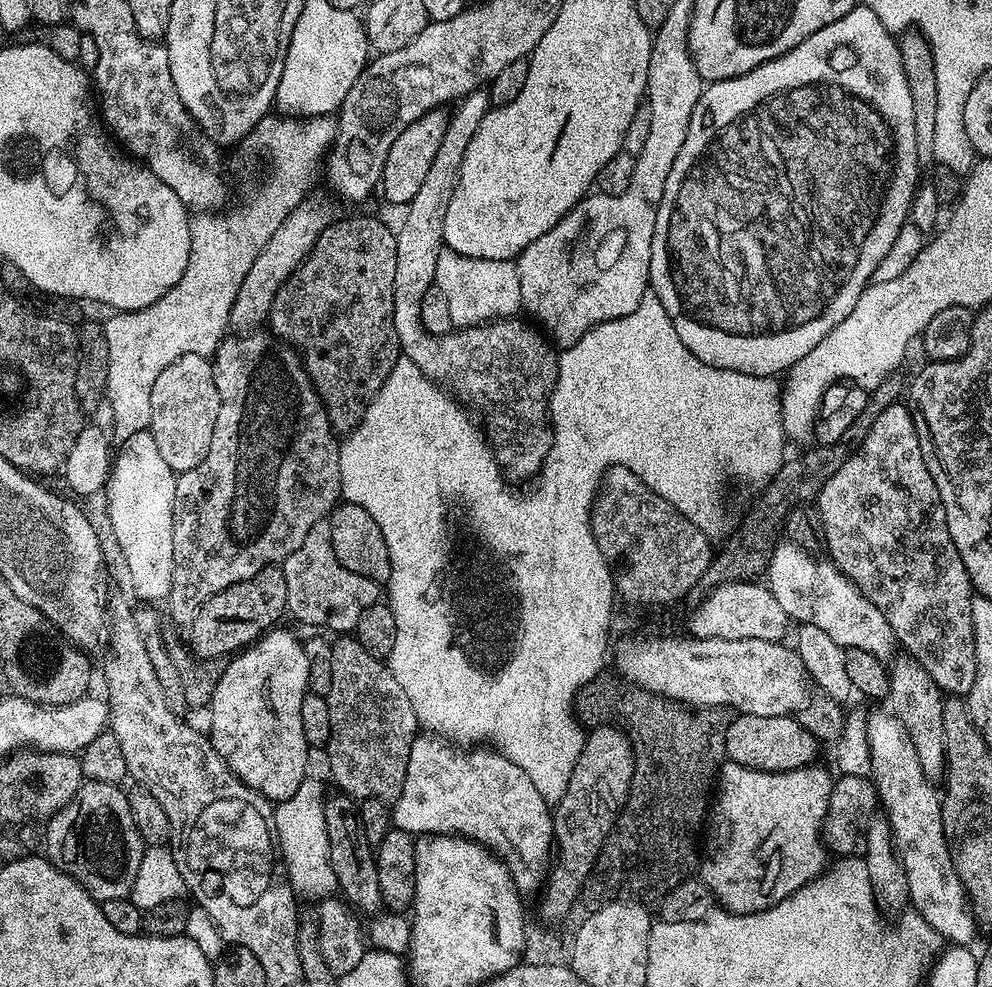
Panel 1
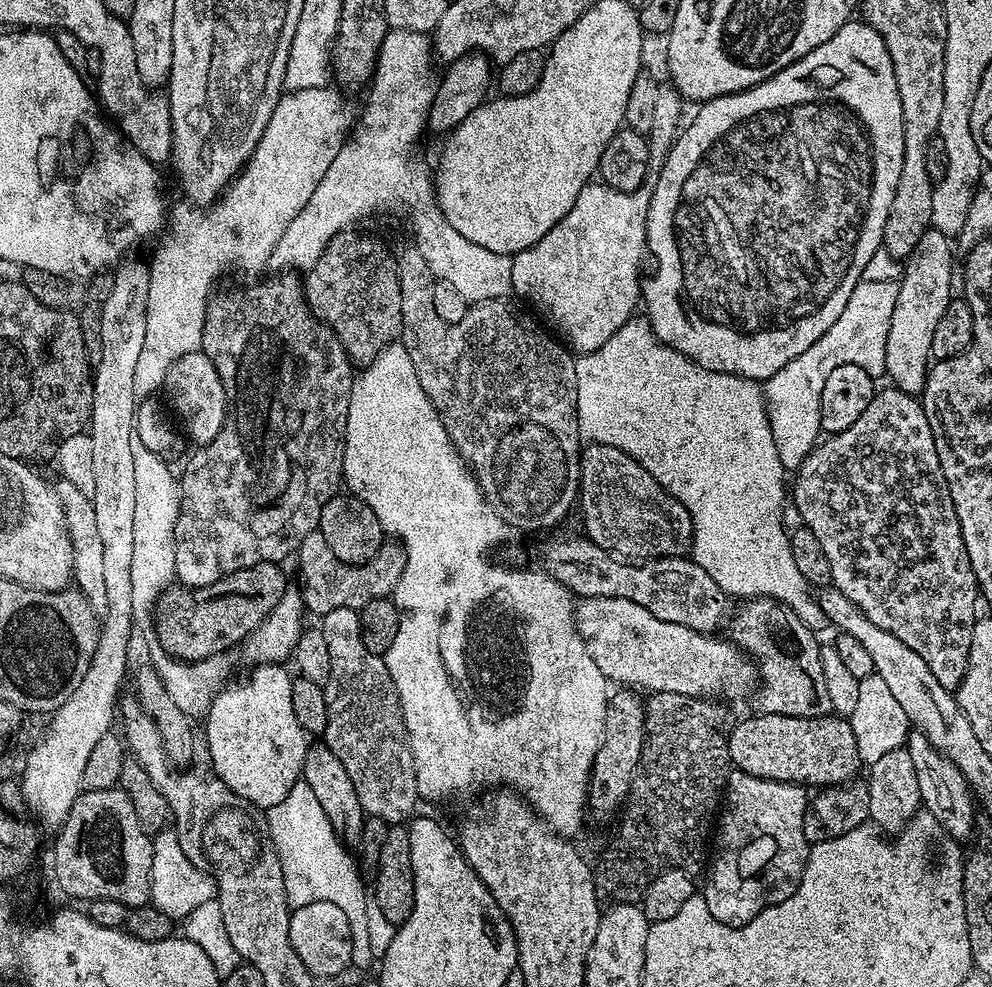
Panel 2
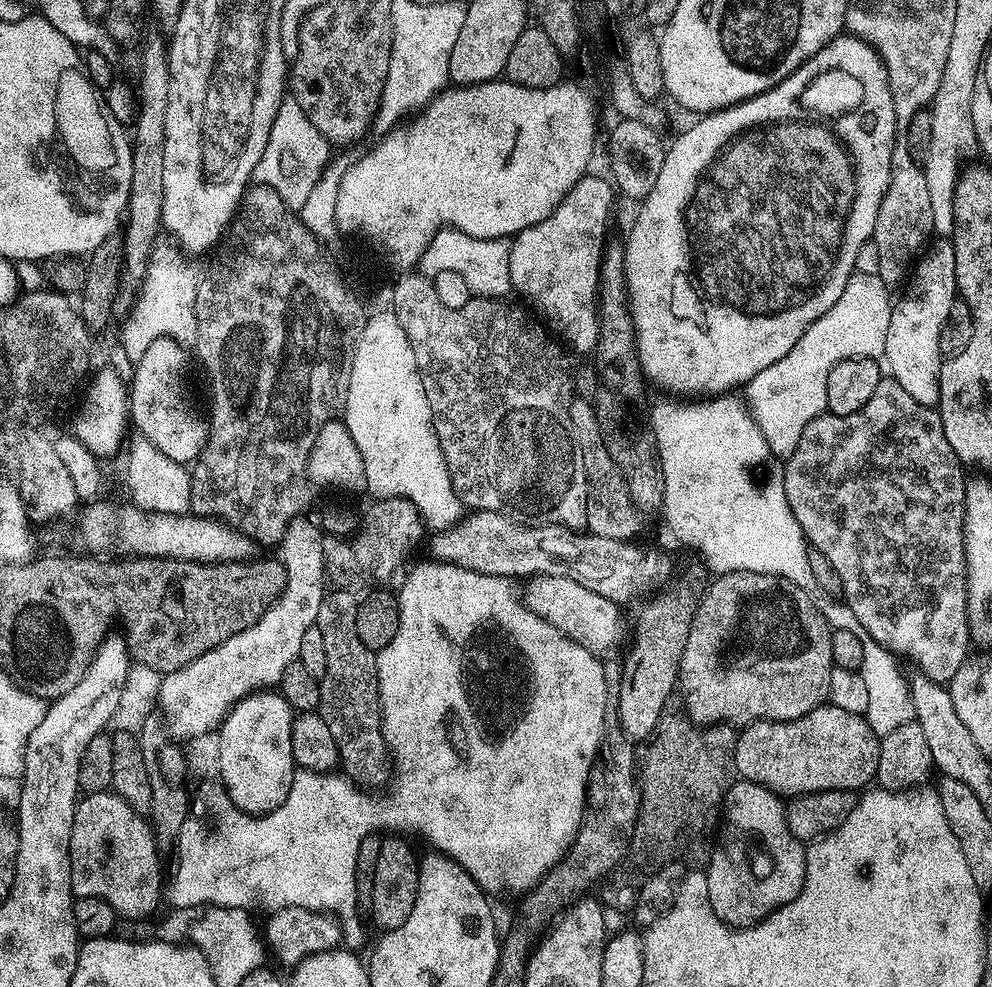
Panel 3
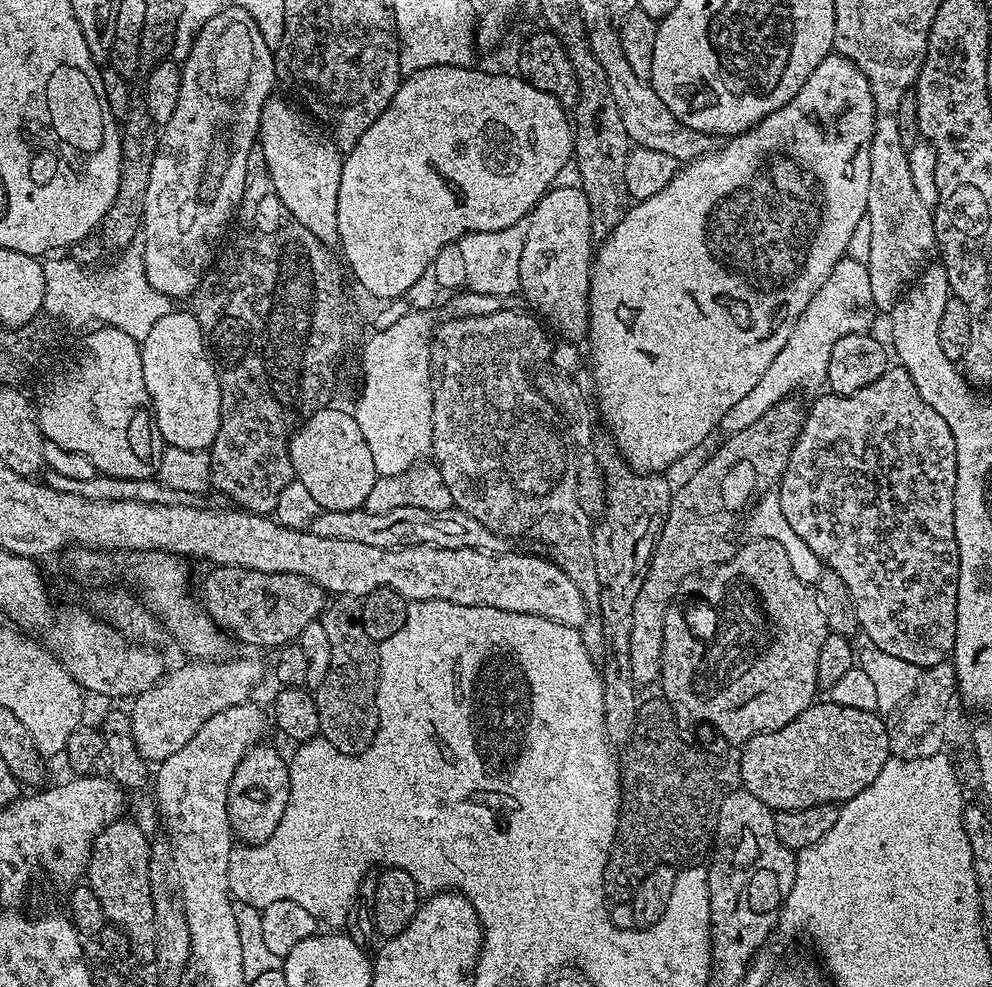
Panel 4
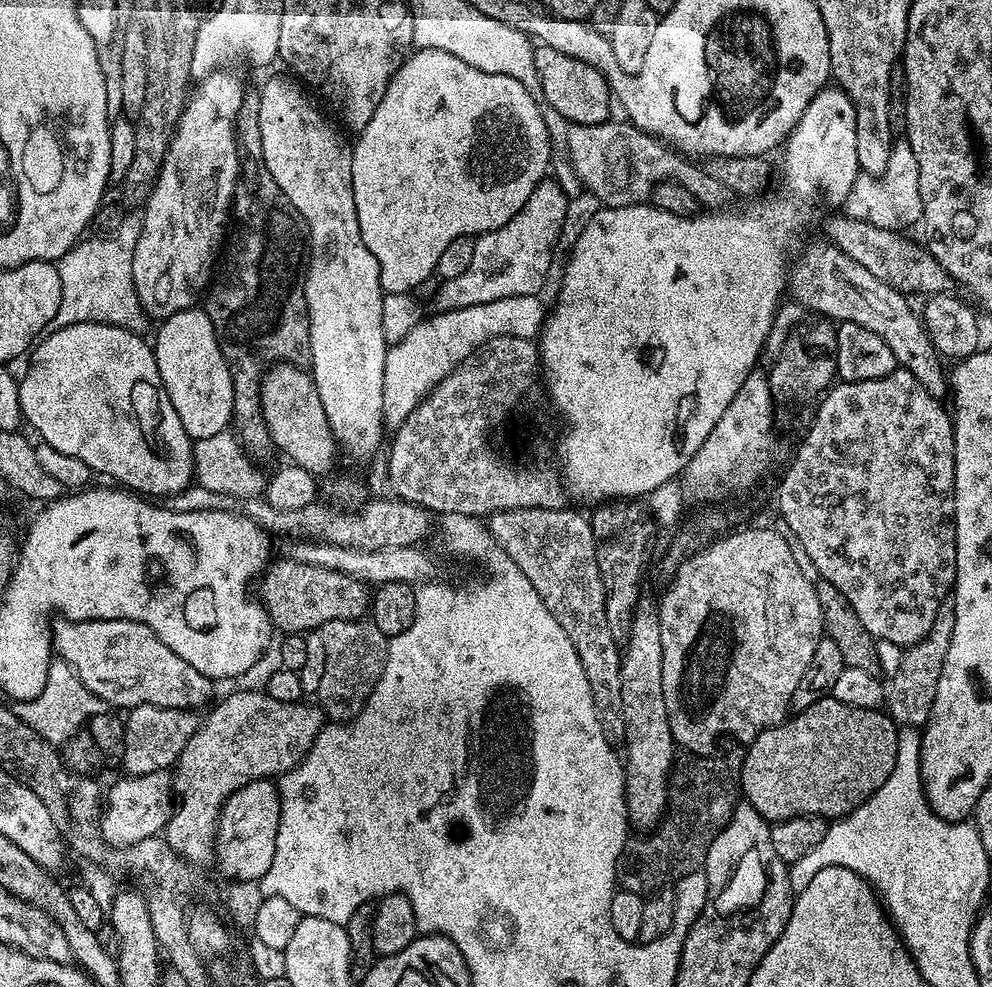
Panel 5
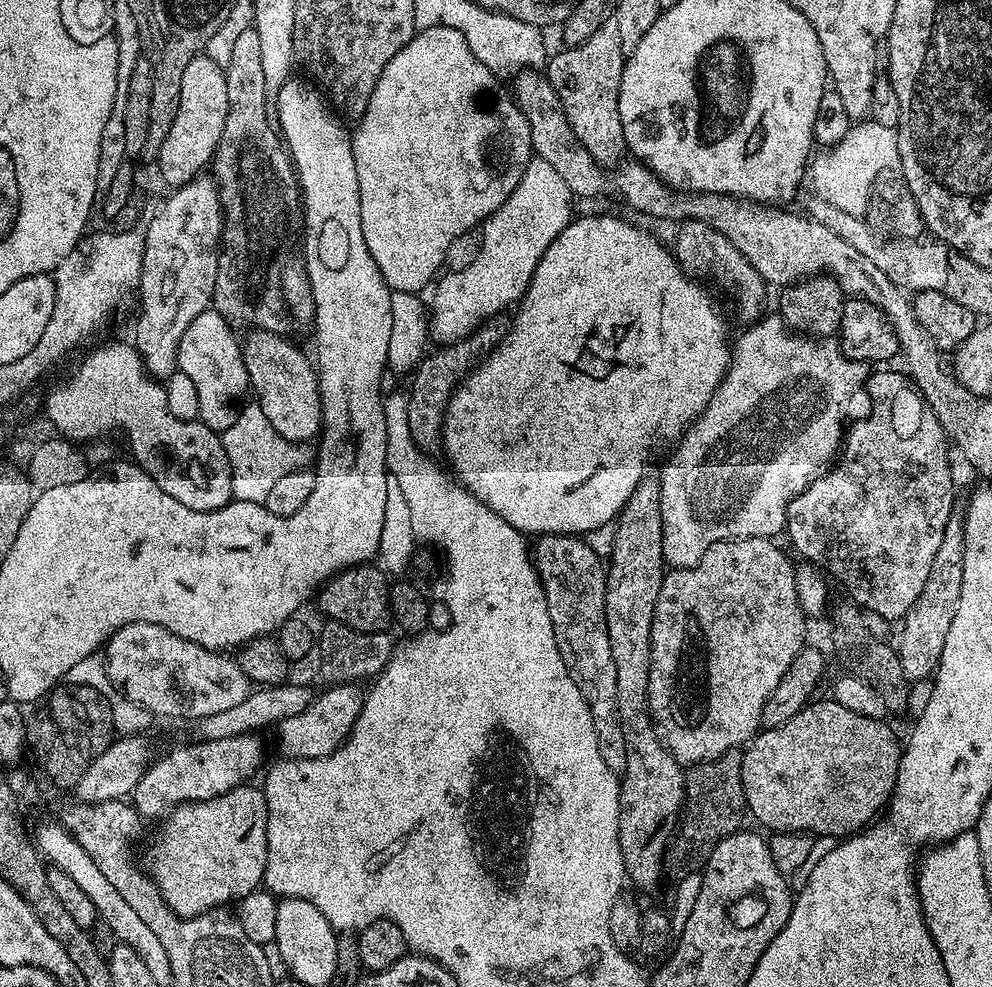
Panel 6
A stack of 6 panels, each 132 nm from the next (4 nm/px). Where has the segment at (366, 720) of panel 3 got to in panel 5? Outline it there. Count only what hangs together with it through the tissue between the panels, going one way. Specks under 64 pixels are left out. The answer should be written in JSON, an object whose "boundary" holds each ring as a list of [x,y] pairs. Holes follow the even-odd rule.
{"boundary":[[[371,619],[335,620],[326,622],[318,629],[322,646],[326,646],[326,671],[322,673],[322,682],[314,694],[318,707],[332,722],[347,722],[364,709],[364,703],[370,698],[388,657],[389,637],[378,630]]]}

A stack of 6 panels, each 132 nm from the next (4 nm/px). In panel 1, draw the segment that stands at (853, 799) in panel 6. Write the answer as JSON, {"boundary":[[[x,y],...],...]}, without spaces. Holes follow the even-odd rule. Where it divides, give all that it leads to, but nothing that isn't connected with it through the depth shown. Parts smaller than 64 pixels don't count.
{"boundary":[[[737,715],[726,730],[725,757],[747,768],[763,772],[789,772],[817,763],[818,741],[810,730],[801,726],[795,715],[762,718],[761,716]]]}

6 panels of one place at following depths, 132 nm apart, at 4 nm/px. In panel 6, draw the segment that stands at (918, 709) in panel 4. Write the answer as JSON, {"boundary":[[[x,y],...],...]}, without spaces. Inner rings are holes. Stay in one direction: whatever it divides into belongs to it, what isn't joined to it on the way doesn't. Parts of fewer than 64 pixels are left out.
{"boundary":[[[963,507],[953,508],[950,522],[946,522],[946,534],[938,546],[926,586],[918,594],[918,602],[902,617],[904,629],[900,632],[900,665],[904,678],[909,682],[929,678],[935,673],[942,658],[942,646],[946,646],[946,634],[950,634],[950,622],[958,611],[958,598],[962,594],[962,558],[964,557],[964,513]]]}

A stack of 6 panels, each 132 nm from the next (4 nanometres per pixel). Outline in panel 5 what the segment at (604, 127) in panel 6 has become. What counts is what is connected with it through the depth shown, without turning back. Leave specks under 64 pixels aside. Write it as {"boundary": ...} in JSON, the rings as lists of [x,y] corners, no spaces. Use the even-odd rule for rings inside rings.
{"boundary":[[[543,46],[536,48],[534,70],[538,70],[539,95],[543,103],[553,108],[568,124],[603,124],[609,119],[608,111],[614,108],[614,97],[607,80],[594,66],[570,58],[561,51]]]}

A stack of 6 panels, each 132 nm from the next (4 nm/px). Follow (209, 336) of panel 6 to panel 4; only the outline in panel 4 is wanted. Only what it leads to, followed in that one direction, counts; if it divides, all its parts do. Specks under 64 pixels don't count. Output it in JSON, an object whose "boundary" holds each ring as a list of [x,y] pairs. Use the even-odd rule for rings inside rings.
{"boundary":[[[174,310],[152,327],[140,346],[150,407],[165,445],[178,450],[211,449],[220,425],[222,390],[216,365],[191,311]]]}

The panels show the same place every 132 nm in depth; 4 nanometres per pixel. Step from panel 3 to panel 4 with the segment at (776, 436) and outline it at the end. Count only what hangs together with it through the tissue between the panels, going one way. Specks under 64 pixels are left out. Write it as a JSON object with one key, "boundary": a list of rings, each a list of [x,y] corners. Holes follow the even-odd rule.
{"boundary":[[[867,218],[858,222],[858,227],[848,243],[847,253],[841,256],[834,270],[830,270],[830,278],[822,282],[818,294],[810,298],[810,306],[802,310],[794,331],[791,332],[790,338],[786,338],[786,346],[782,346],[782,350],[778,350],[778,358],[770,362],[770,370],[766,370],[766,374],[758,378],[758,386],[754,386],[750,394],[746,394],[735,406],[726,410],[726,418],[722,418],[719,426],[721,433],[731,434],[746,430],[746,426],[758,422],[758,418],[762,418],[766,410],[785,403],[795,388],[804,388],[807,384],[823,385],[828,378],[834,342],[838,342],[838,338],[846,338],[846,334],[863,332],[869,327],[867,318],[860,313],[860,308],[867,309],[872,303],[867,265],[870,252],[864,252],[864,244],[870,244],[869,228],[870,222]]]}

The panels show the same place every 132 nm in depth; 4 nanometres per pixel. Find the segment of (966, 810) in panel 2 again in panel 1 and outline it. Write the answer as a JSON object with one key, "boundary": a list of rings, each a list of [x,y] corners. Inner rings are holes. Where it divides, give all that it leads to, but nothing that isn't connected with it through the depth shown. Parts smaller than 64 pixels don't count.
{"boundary":[[[907,654],[901,657],[901,660],[896,665],[893,663],[890,668],[890,690],[887,703],[892,704],[891,715],[900,719],[910,742],[914,744],[918,763],[922,765],[922,774],[928,781],[936,782],[946,772],[946,726],[942,722],[945,697],[940,687],[934,682],[934,678],[926,674],[926,670],[917,660],[913,660]]]}

